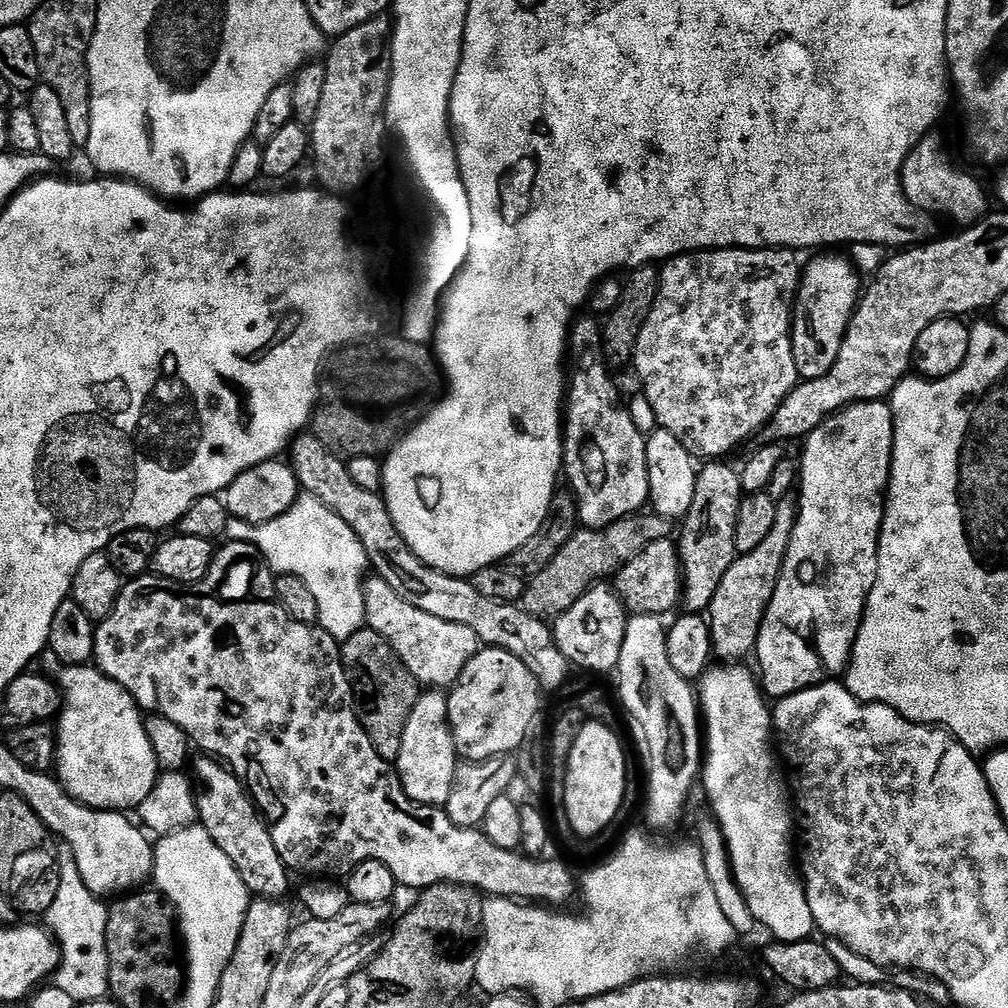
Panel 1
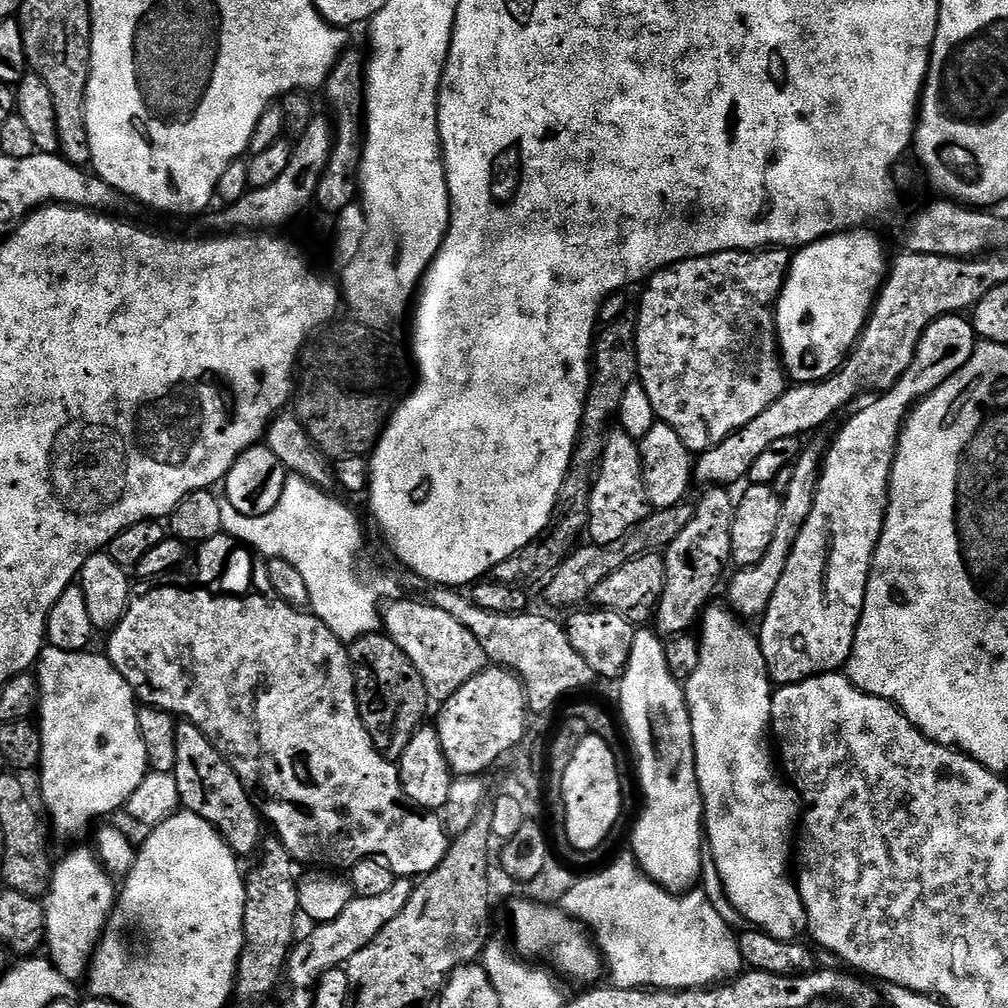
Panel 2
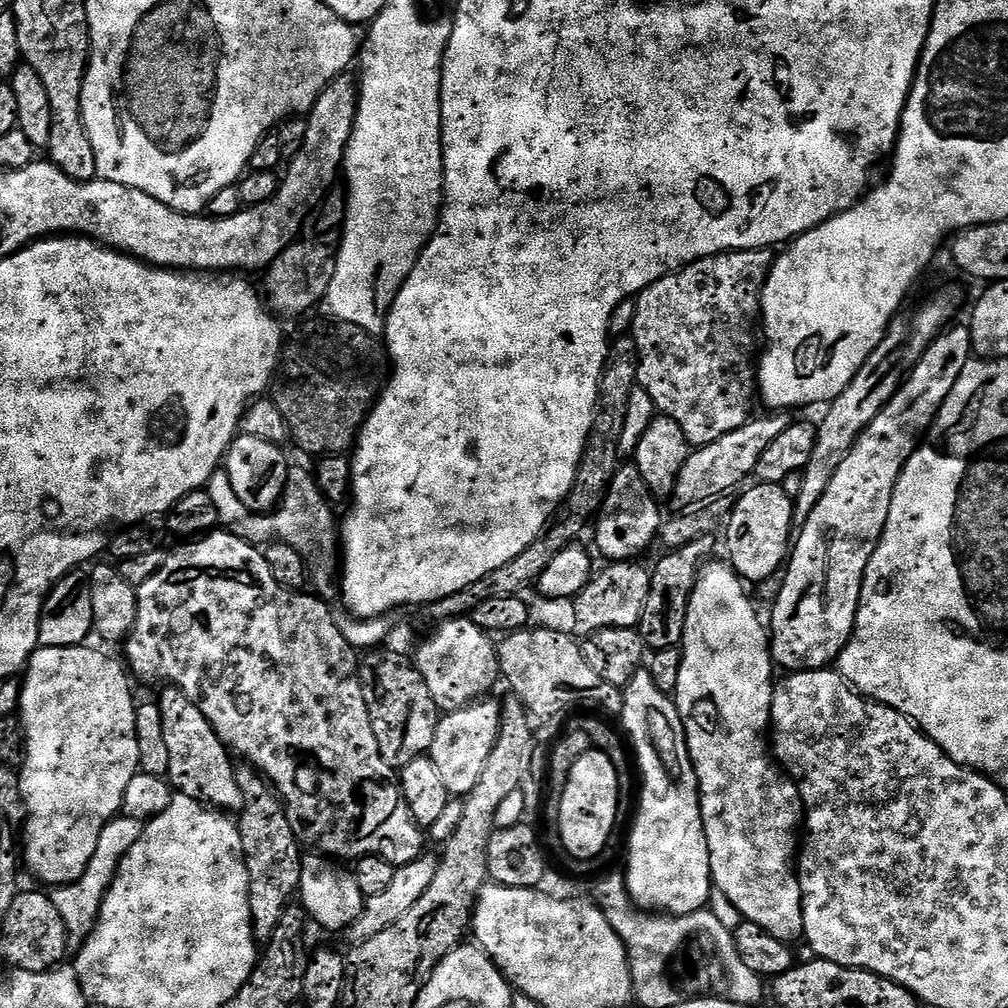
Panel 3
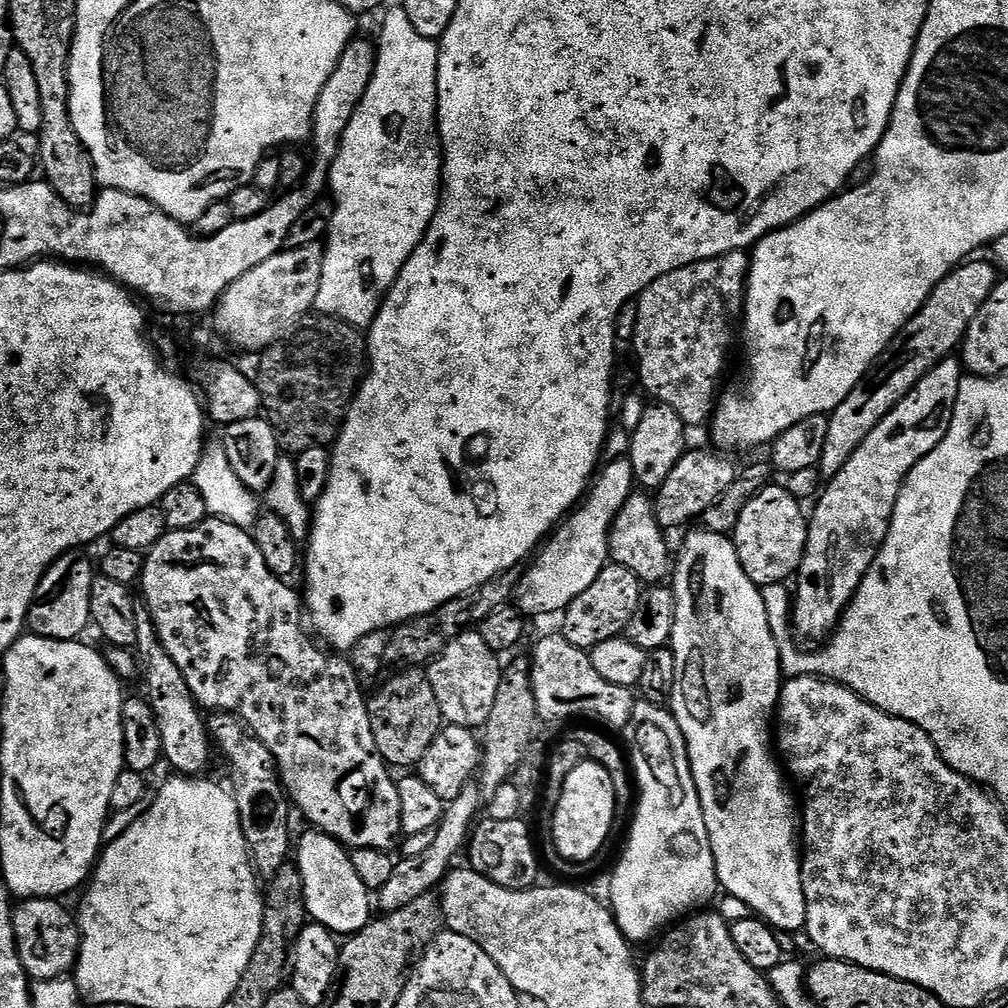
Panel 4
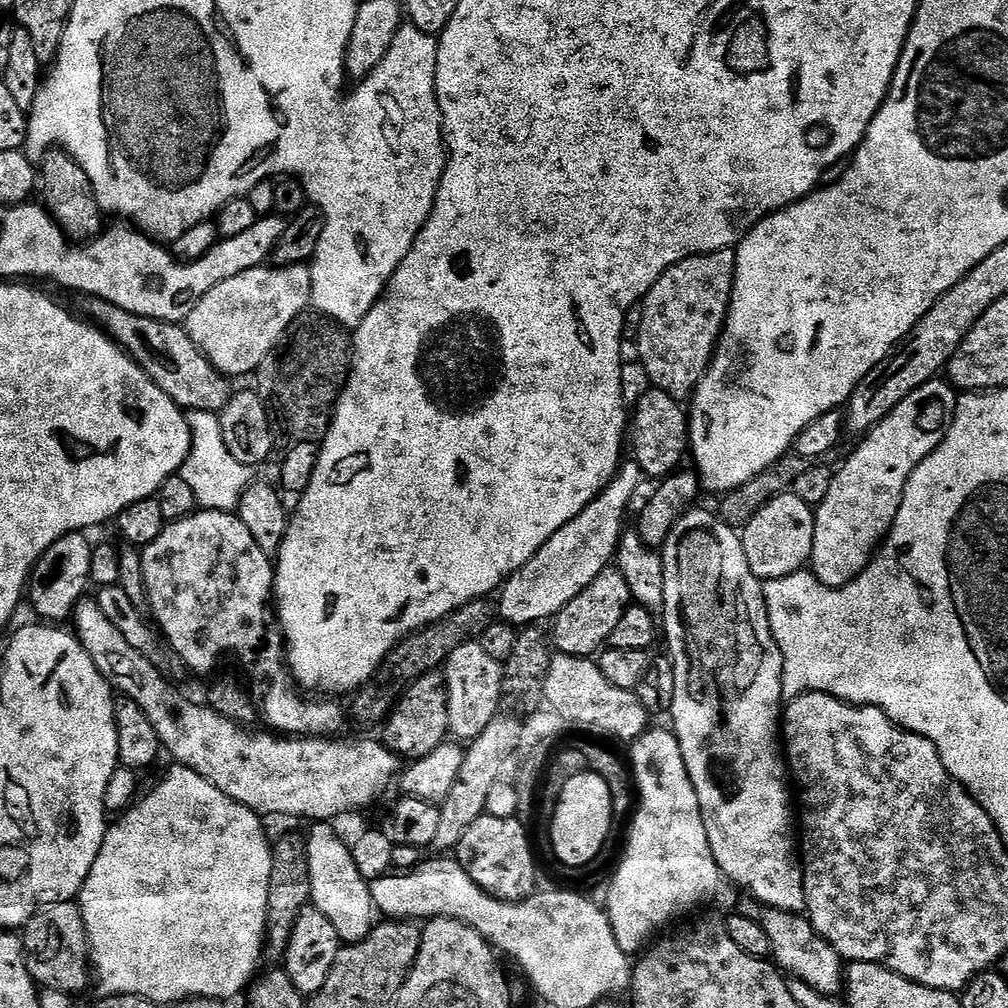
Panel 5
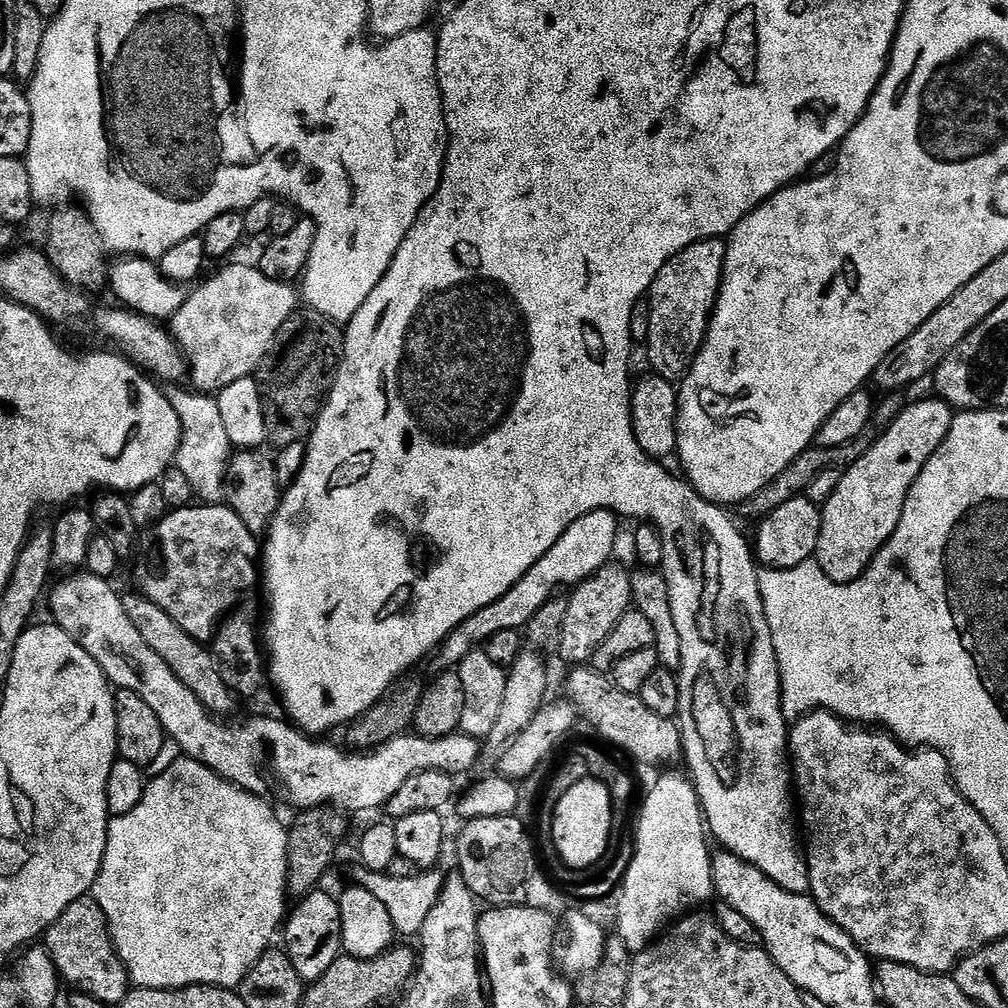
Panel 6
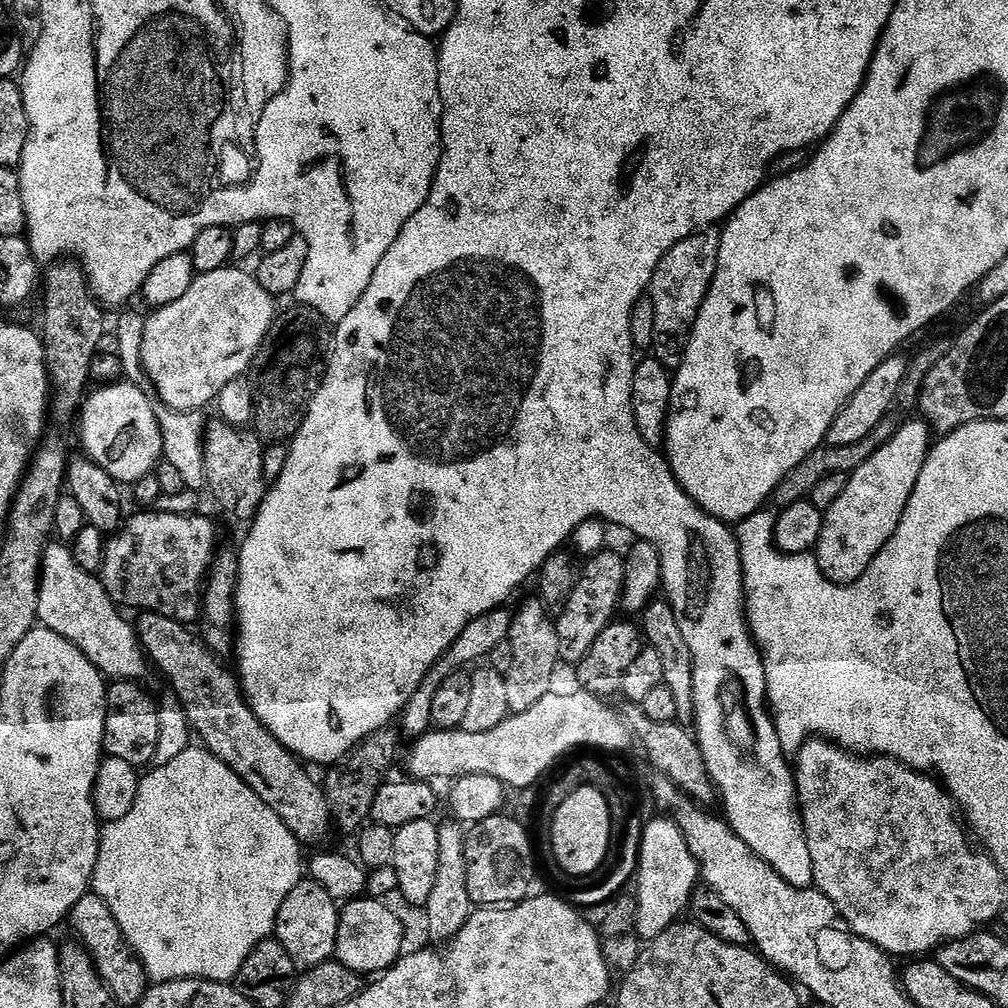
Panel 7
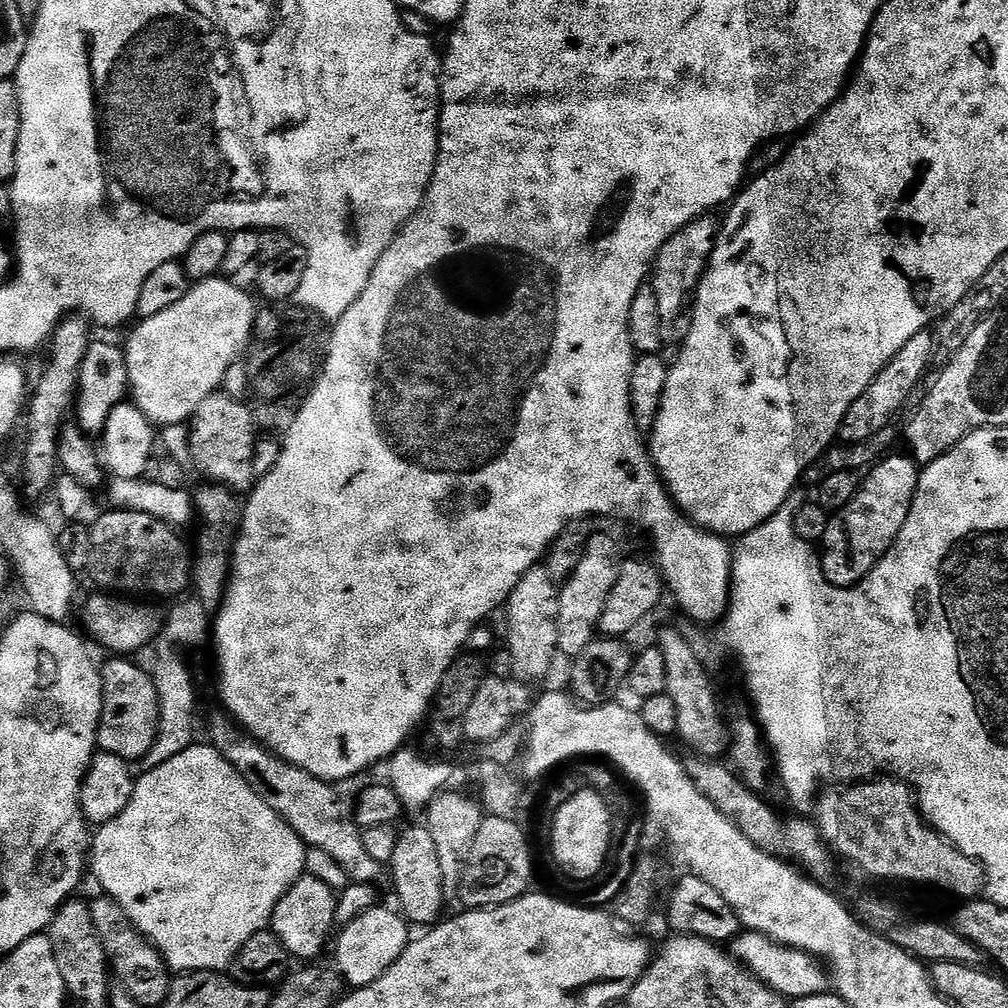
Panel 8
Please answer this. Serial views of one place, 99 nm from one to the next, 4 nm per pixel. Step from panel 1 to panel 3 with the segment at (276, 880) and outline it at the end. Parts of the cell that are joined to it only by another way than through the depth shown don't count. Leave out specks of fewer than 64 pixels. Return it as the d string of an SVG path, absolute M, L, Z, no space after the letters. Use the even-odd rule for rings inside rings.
M164 686L160 690L158 703L162 716L162 731L164 731L166 747L170 757L170 766L166 777L169 785L179 795L194 798L199 804L206 804L217 810L239 809L240 791L236 785L237 765L232 764L232 760L234 761L233 753L220 741L214 726L210 726L206 714L202 714L202 710L198 710L198 706L194 702L190 702L190 698L186 698L186 694L182 689Z

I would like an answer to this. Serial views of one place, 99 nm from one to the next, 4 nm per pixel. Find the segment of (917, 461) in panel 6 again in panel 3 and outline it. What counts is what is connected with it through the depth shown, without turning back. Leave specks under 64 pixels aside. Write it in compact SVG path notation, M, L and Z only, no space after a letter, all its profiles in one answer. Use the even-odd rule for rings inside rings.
M956 327L945 330L926 350L926 354L922 354L894 398L890 398L878 418L874 418L874 422L870 422L868 429L856 439L856 445L850 454L846 454L842 466L834 470L834 478L830 486L826 486L826 494L822 494L818 506L814 506L814 514L810 514L810 518L799 529L782 572L784 581L780 584L776 605L772 608L772 624L770 620L770 647L777 669L785 668L783 671L788 674L819 672L835 665L850 642L856 625L866 566L886 530L894 486L904 464L916 451L925 433L936 423L936 415L940 412L942 402L946 402L950 390L954 390L958 374L962 374L962 370L966 370L966 362L973 359L971 331L967 327Z

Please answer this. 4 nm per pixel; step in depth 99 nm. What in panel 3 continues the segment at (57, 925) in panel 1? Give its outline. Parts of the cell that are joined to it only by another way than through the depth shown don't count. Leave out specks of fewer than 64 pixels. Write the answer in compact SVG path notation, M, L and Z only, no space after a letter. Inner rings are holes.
M123 814L113 816L112 821L98 834L98 847L94 850L94 858L82 870L82 878L69 884L61 884L51 889L50 895L58 914L62 914L62 922L68 931L69 949L79 949L88 937L93 924L96 922L96 913L100 910L100 903L108 893L109 883L116 871L121 856L128 851L129 846L144 832L145 821Z

